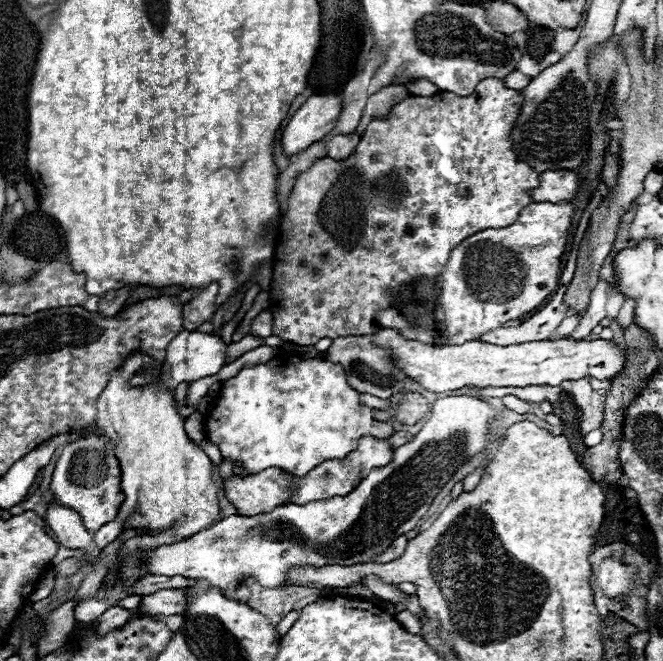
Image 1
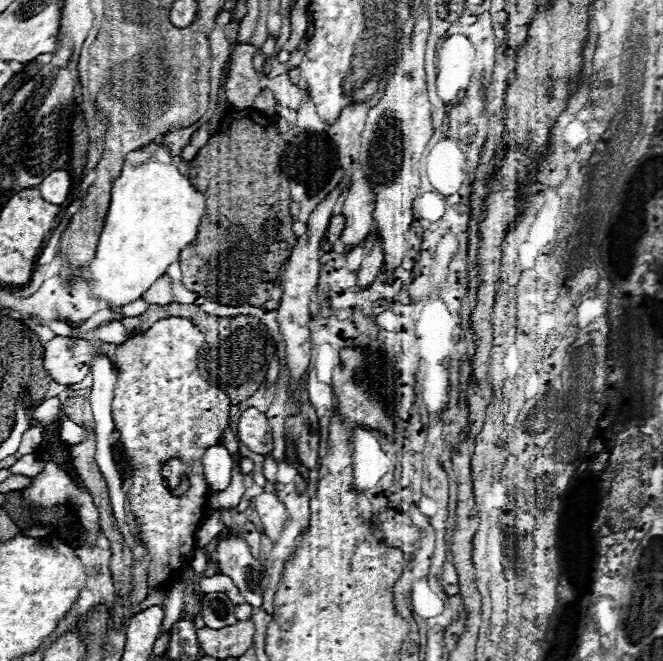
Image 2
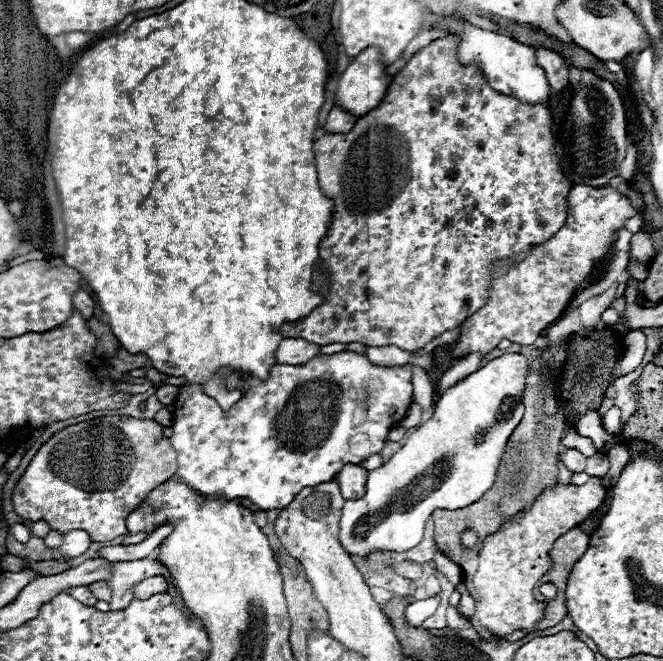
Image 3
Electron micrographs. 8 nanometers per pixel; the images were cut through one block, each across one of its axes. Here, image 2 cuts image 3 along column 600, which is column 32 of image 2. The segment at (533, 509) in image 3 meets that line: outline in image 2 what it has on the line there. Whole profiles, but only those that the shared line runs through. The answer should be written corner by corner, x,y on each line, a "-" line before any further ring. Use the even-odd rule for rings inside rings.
48,462
44,470
32,478
32,484
22,490
24,502
28,506
56,506
56,504
70,504
74,506
80,522
88,534
88,544
96,542
98,534
98,510
92,504
92,498
86,488
78,488
72,478
60,470
54,462

